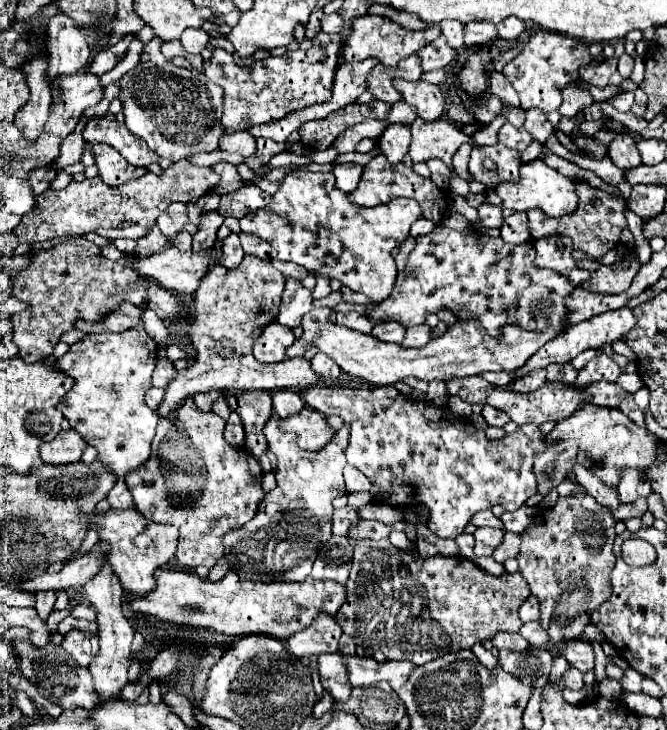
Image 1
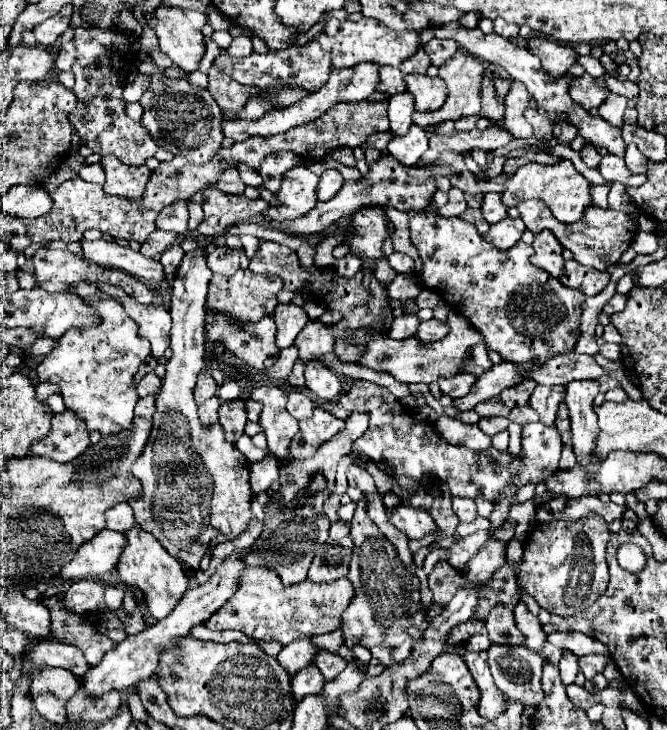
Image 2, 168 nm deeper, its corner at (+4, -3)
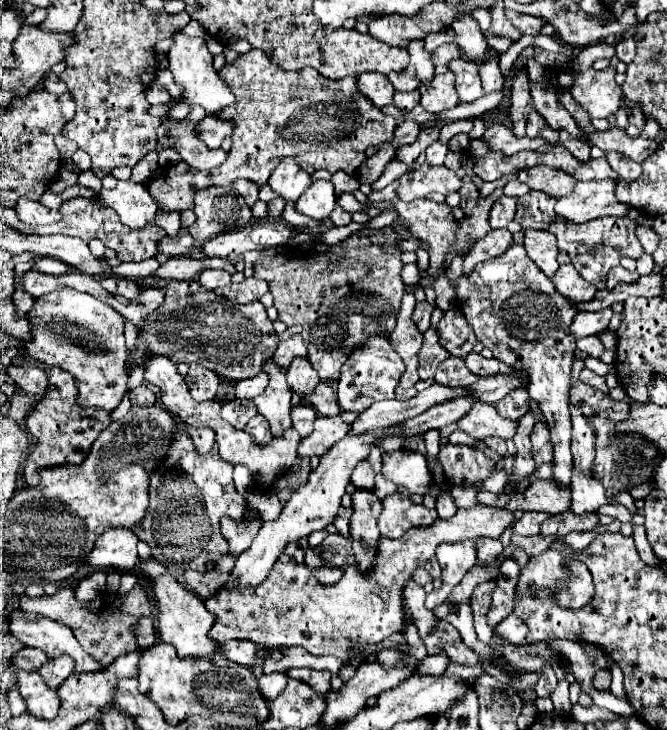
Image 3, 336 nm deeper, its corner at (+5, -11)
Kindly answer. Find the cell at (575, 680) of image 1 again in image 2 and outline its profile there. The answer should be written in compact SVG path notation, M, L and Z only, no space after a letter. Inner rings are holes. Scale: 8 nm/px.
M564 652L562 654L562 660L560 660L560 664L558 664L558 668L560 668L560 678L562 678L562 684L572 684L574 682L574 678L576 678L576 674L578 674L578 656L574 656L572 652Z

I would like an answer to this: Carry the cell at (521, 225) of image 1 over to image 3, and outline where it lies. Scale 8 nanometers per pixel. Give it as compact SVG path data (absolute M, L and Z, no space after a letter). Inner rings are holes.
M507 228L491 230L483 240L479 240L479 244L473 244L471 250L463 256L463 274L471 274L479 262L485 262L503 254L511 244L513 244L513 238Z

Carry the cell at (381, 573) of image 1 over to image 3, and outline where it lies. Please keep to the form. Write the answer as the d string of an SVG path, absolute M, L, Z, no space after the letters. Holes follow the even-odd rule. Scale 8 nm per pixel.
M371 490L353 492L353 518L351 518L351 542L357 564L371 564L371 552L375 552L375 540L379 540L377 520L383 510L381 500Z

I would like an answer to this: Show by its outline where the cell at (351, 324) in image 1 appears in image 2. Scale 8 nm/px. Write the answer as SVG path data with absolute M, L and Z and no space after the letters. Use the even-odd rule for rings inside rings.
M310 320L300 336L296 336L294 344L298 346L300 358L304 362L318 358L324 352L330 352L334 348L334 334L332 324L322 324L318 320Z

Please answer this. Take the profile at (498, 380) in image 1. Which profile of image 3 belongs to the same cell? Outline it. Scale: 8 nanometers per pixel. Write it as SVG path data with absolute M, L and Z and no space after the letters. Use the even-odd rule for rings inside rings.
M451 308L445 312L443 320L439 322L439 342L451 354L465 358L471 350L481 352L483 344L467 324L463 312L459 308Z

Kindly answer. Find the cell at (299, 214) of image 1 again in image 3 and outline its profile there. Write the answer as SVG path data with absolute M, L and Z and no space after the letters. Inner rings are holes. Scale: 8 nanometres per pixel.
M291 156L281 158L279 166L273 170L269 182L271 190L279 192L285 200L299 200L299 196L311 186L311 176L291 160Z

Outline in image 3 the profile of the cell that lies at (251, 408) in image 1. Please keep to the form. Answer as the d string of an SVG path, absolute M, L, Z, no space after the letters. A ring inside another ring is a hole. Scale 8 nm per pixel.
M257 414L255 418L251 418L243 430L245 430L245 432L255 440L255 444L259 444L259 446L267 444L267 442L273 438L273 434L271 434L271 430L269 430L269 422L267 422L261 414Z

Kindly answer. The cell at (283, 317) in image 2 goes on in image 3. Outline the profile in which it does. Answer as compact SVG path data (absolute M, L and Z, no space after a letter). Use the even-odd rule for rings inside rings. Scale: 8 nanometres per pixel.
M295 334L277 346L277 350L273 352L273 362L281 368L289 368L289 364L295 358L305 358L305 356L307 356L307 346L303 344L303 340L299 340L299 334Z

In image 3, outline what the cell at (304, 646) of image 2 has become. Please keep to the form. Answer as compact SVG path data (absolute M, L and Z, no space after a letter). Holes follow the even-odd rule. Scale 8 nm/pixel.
M273 672L273 674L261 674L261 678L257 678L257 690L259 694L265 698L265 702L273 702L279 692L283 692L283 688L287 686L287 674L279 674L279 672Z

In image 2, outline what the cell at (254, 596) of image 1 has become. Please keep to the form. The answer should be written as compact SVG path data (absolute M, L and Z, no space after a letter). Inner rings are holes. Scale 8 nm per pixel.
M244 568L238 580L238 590L234 596L224 602L224 606L215 612L204 625L210 630L238 630L256 640L278 640L280 644L290 644L300 636L314 636L332 632L340 626L340 616L348 608L352 598L352 584L346 578L340 578L330 584L316 584L304 580L294 586L282 586L276 572L268 568Z

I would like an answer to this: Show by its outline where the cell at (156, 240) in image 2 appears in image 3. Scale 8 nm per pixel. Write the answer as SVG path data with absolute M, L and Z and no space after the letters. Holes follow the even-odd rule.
M181 226L179 232L175 236L165 236L159 244L159 252L165 256L185 256L191 252L191 248L195 246L195 240L191 238L191 234Z

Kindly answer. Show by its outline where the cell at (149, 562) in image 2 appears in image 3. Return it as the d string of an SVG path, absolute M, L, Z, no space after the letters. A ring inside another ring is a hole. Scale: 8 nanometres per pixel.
M155 558L141 560L141 570L153 578L153 594L157 598L159 608L159 638L177 648L179 658L201 658L217 652L217 642L209 638L209 630L215 624L215 614L207 612L203 600L199 600L193 592L183 588L163 564L157 564ZM165 574L165 578L161 578Z

